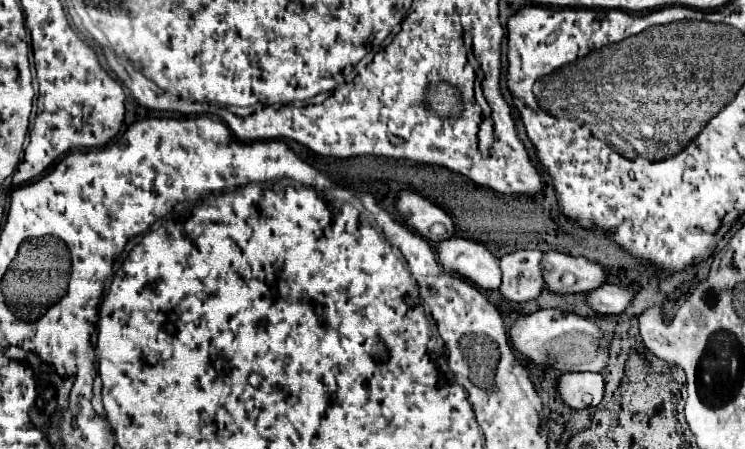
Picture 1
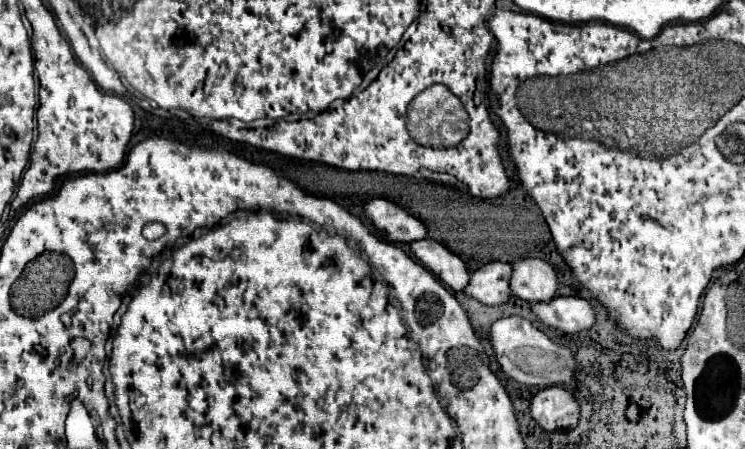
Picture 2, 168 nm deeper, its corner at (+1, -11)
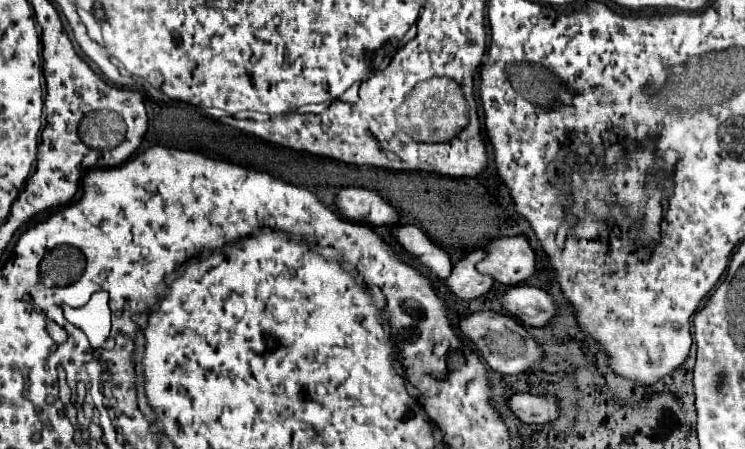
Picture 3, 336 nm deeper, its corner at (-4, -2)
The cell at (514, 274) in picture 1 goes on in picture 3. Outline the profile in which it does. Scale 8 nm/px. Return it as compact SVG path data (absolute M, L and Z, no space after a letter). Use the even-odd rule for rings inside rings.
M473 249L471 253L467 253L461 261L457 261L453 265L451 275L445 279L445 287L449 289L451 295L455 295L457 299L463 299L463 301L471 301L471 299L485 295L491 289L493 277L481 275L475 269L477 261L483 257L485 257L485 253L481 249Z

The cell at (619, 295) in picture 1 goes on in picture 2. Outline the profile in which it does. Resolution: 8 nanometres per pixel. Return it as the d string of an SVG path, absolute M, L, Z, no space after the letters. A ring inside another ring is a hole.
M558 296L552 302L542 302L542 304L534 304L532 310L544 324L558 328L562 332L574 334L580 330L588 330L594 326L596 322L596 312L592 308L592 304L584 298L566 298L566 296Z

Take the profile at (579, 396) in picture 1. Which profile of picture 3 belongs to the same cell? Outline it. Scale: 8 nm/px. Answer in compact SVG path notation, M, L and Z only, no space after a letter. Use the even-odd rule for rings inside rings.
M531 393L511 395L507 399L507 407L515 413L515 417L523 423L549 423L559 417L559 409L553 397L537 397Z

